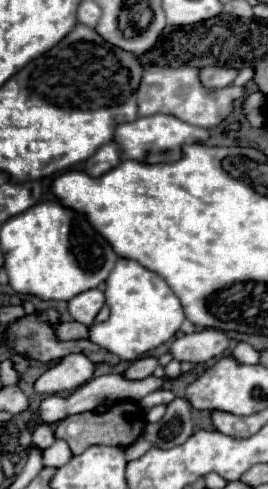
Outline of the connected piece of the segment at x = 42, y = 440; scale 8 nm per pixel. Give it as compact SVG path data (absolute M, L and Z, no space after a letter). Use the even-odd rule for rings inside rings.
M37 424L33 428L33 444L39 448L49 448L55 442L53 426L51 424Z

